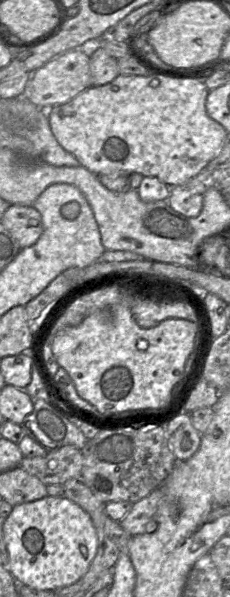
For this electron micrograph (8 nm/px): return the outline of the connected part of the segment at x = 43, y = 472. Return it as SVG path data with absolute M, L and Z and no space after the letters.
M66 445L44 457L24 457L20 467L45 485L63 485L69 479L81 477L83 464L81 450Z

